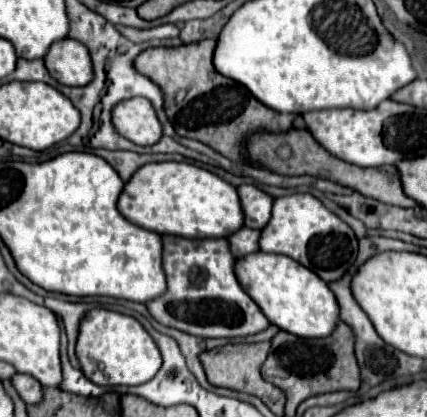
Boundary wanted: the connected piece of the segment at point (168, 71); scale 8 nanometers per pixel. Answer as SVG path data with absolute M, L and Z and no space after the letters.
M201 40L183 44L179 48L151 48L139 54L135 68L149 76L165 92L165 112L173 122L175 130L183 138L195 138L233 162L247 164L243 158L243 142L247 134L255 132L287 132L293 128L295 114L281 114L261 104L253 94L239 82L225 78L213 66L215 40Z

